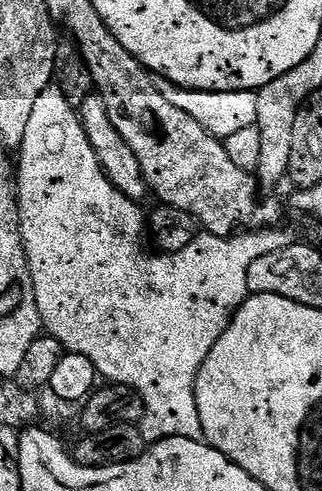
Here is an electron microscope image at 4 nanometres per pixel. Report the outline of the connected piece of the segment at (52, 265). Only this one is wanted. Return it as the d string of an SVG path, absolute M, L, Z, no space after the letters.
M48 87L41 91L37 104L33 106L33 116L29 119L29 128L25 131L23 144L17 150L17 184L19 187L19 226L23 236L23 246L27 252L27 262L31 268L33 279L33 291L37 299L37 311L42 328L52 337L56 337L64 347L64 350L77 355L85 355L89 363L93 363L96 374L100 378L117 385L127 385L135 389L143 397L147 413L143 416L141 428L143 437L149 443L184 437L194 441L203 441L203 428L201 419L197 415L197 399L195 398L195 380L201 371L201 367L209 359L209 351L221 339L221 335L229 327L231 318L235 312L242 307L249 294L247 292L247 280L249 279L249 267L261 255L273 255L273 251L287 249L290 245L296 244L297 237L294 237L284 227L259 227L254 231L240 231L233 237L218 237L212 233L203 231L199 236L176 253L161 253L147 250L143 242L143 229L145 233L145 213L142 213L140 206L131 201L105 175L101 163L97 159L97 151L93 151L93 143L87 141L83 130L83 123L80 114L72 109L71 104L65 99L65 95L58 87Z

